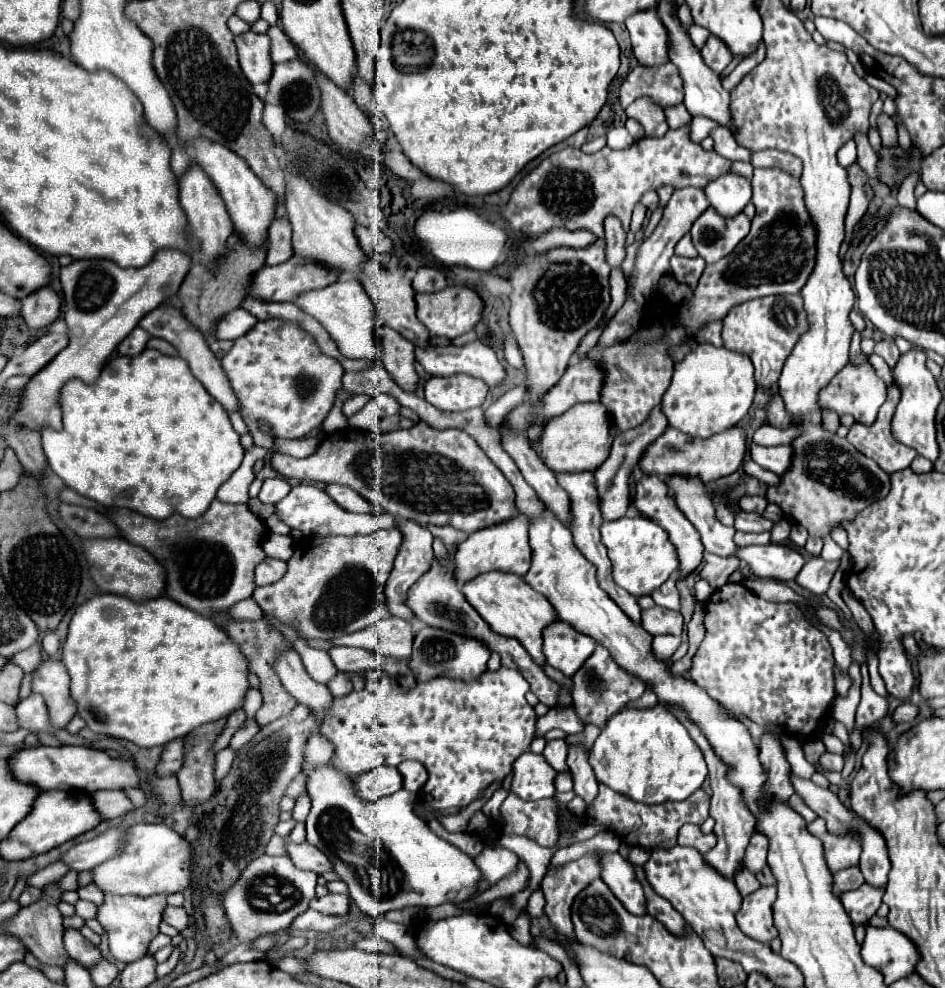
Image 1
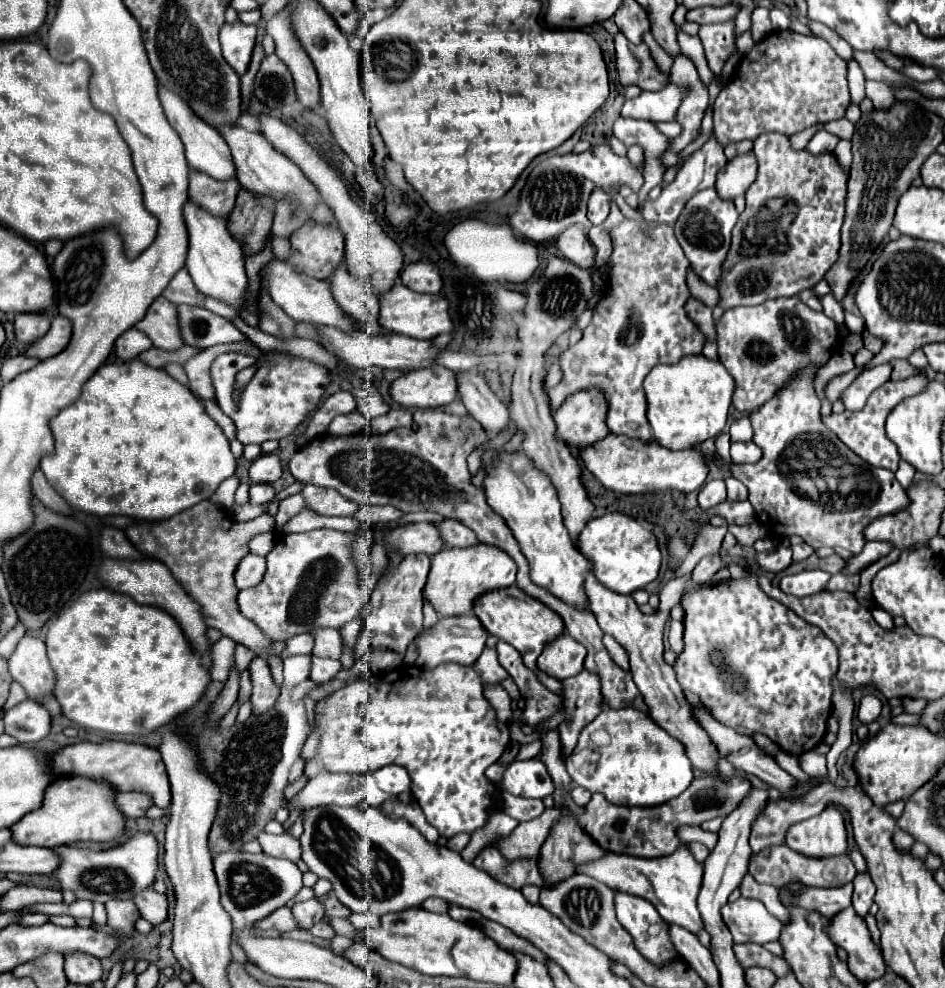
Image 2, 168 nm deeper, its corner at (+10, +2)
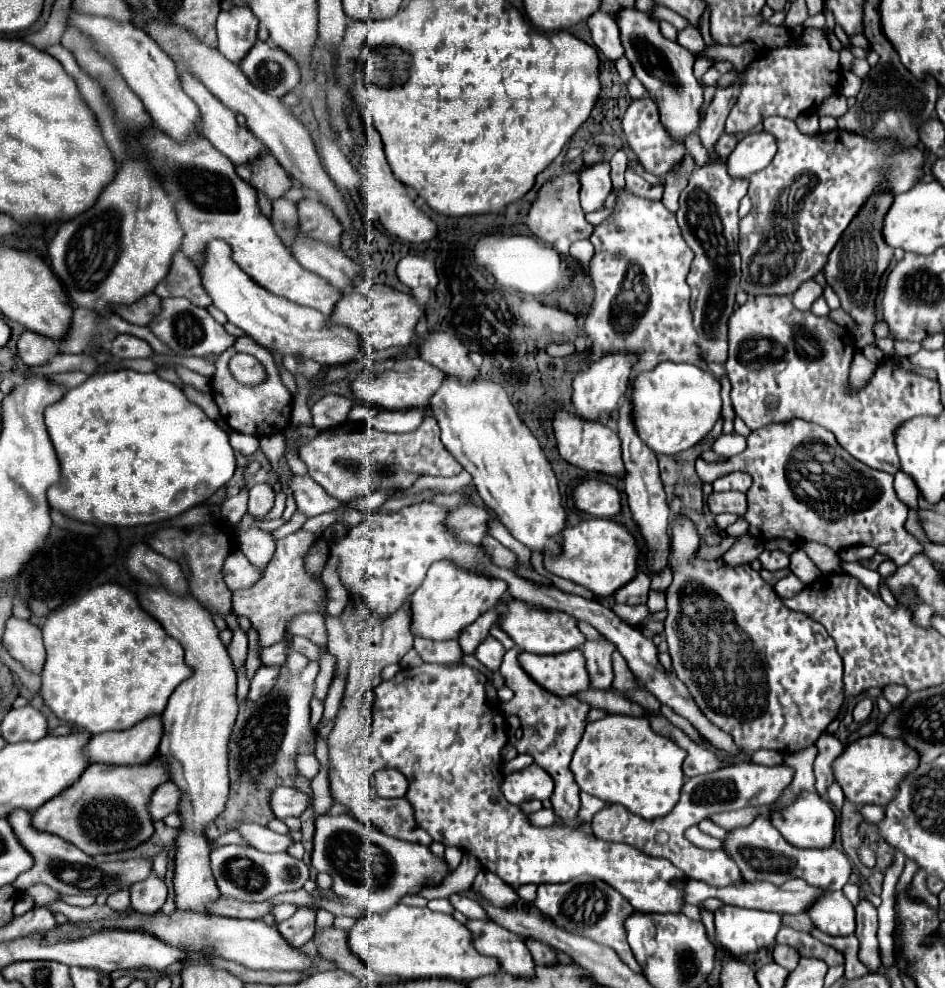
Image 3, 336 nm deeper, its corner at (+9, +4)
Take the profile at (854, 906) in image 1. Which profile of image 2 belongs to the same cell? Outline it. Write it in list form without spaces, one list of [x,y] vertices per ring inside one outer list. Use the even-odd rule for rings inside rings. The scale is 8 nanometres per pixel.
[[[849,883],[837,889],[799,889],[799,893],[779,891],[779,899],[787,907],[803,907],[831,919],[839,911],[851,907],[851,893],[853,885]]]

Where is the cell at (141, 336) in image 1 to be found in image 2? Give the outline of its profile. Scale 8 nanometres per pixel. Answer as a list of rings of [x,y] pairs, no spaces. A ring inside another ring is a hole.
[[[129,329],[115,341],[115,355],[123,361],[129,361],[151,347],[153,347],[153,343],[149,341],[149,337],[145,337],[145,333],[141,333],[137,329]]]

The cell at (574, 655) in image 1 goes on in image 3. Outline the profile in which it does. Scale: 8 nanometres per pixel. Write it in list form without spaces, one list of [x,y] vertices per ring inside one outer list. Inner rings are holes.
[[[580,649],[562,655],[532,655],[520,653],[524,671],[554,695],[568,697],[588,689],[586,663]]]

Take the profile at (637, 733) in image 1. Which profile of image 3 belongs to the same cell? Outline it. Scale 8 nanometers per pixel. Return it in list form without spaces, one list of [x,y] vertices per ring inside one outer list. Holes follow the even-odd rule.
[[[606,713],[602,719],[586,725],[570,771],[582,791],[606,803],[620,803],[644,819],[654,819],[670,813],[678,803],[686,779],[682,771],[684,759],[686,751],[672,739],[654,733],[646,717]]]

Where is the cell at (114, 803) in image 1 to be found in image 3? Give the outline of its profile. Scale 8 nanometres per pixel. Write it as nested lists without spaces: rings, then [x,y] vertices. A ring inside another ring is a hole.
[[[170,781],[162,783],[154,789],[148,801],[148,813],[154,821],[164,819],[168,813],[174,813],[178,805],[178,787],[174,787]]]

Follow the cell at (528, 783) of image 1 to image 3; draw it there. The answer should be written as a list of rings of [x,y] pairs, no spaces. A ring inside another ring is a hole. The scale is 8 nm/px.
[[[532,763],[530,767],[510,773],[508,777],[504,777],[502,783],[502,793],[510,803],[522,803],[526,799],[548,799],[554,791],[554,781],[550,779],[550,775],[538,767],[536,763]]]

